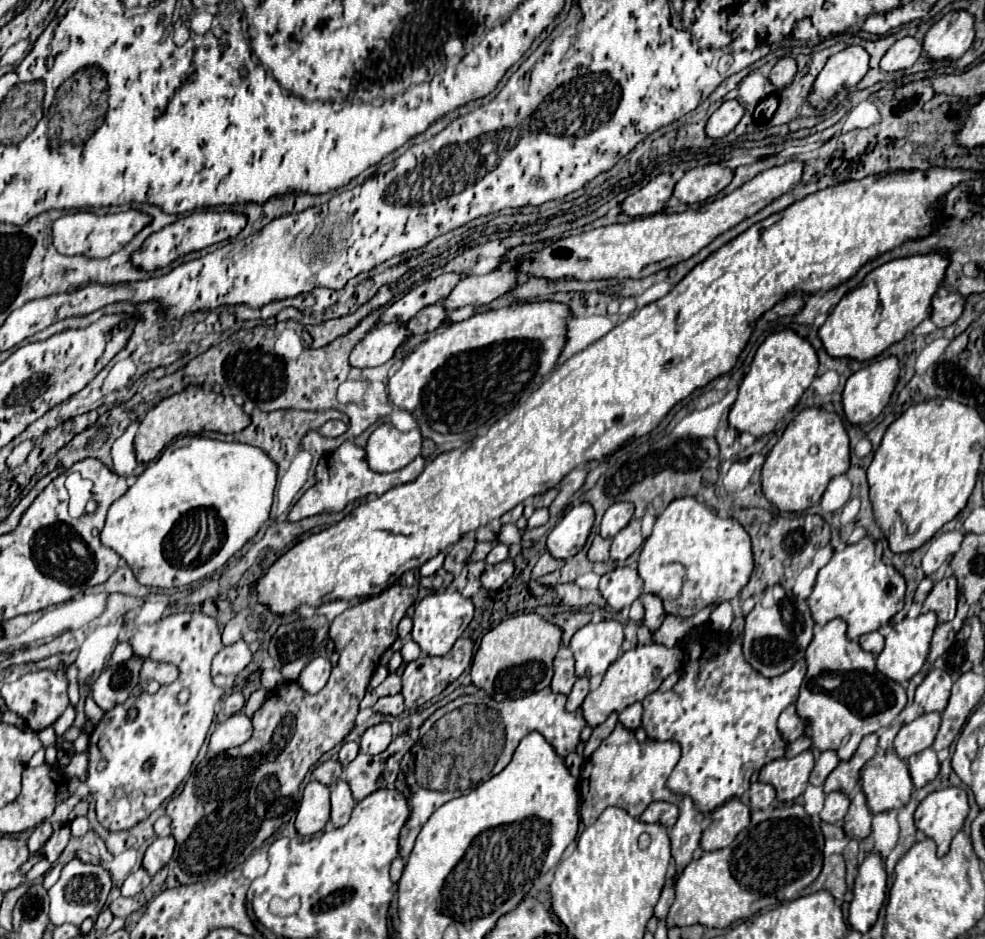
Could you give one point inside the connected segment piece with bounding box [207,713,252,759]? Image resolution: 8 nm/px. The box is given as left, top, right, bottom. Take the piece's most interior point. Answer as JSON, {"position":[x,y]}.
{"position":[237,729]}

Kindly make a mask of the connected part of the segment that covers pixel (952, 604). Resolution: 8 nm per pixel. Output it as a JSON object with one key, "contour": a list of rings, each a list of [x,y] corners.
{"contour":[[[946,577],[942,581],[934,583],[934,589],[930,591],[928,599],[922,605],[922,611],[936,611],[938,615],[938,623],[950,621],[956,613],[956,579],[954,577]]]}

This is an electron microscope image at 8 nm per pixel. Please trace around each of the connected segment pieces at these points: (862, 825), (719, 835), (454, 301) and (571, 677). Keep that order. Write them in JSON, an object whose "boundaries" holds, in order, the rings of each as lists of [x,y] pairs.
{"boundaries":[[[[858,791],[852,799],[852,805],[844,817],[844,833],[848,837],[858,837],[866,839],[870,835],[870,823],[872,823],[872,813],[866,805],[866,797],[862,791]]],[[[730,799],[712,813],[712,823],[702,833],[700,847],[704,851],[728,847],[748,823],[750,823],[750,807],[740,799]]],[[[500,267],[480,277],[462,277],[456,289],[452,289],[452,293],[444,297],[440,305],[444,305],[444,309],[448,311],[454,311],[466,305],[472,305],[474,309],[478,309],[498,299],[500,295],[508,293],[514,285],[516,285],[516,271],[508,267]]],[[[556,657],[554,659],[554,677],[552,677],[552,691],[554,693],[564,693],[568,695],[572,685],[576,681],[576,673],[574,673],[574,657],[568,657],[568,659],[562,659],[562,657]]]]}

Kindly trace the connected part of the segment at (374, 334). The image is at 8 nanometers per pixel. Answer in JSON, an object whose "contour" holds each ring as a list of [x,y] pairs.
{"contour":[[[400,323],[376,325],[350,353],[352,367],[378,367],[384,365],[398,345],[406,339],[406,327]]]}

